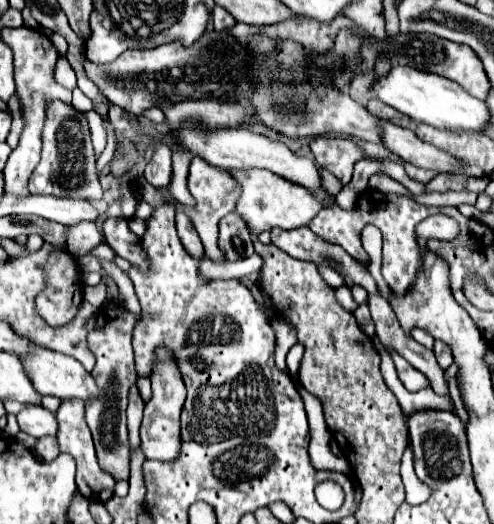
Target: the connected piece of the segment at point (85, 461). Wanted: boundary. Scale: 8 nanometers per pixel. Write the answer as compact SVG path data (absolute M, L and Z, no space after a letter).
M70 399L70 401L62 401L58 411L56 411L56 419L58 419L58 447L62 453L68 453L76 459L76 485L78 491L88 499L88 489L90 489L90 499L92 501L100 501L106 503L112 495L114 495L114 477L104 473L98 465L96 459L96 451L94 451L94 443L92 443L92 435L88 431L88 425L84 423L84 401L80 399Z

